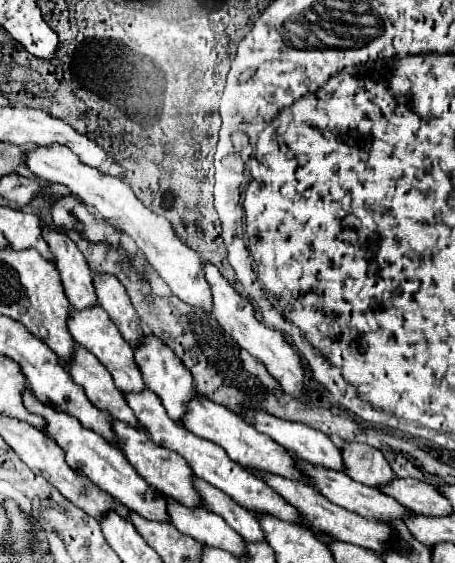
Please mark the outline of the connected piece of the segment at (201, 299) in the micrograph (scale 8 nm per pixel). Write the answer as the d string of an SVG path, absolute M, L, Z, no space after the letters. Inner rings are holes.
M30 144L28 148L24 148L22 160L24 160L24 166L34 176L68 188L74 196L78 196L88 206L94 206L104 218L108 218L120 230L124 230L130 238L134 238L134 242L138 244L138 248L146 256L148 264L160 274L160 278L172 288L172 292L180 300L184 300L192 308L198 308L206 314L212 312L212 308L214 308L212 306L212 290L210 290L208 280L202 274L204 272L204 262L200 260L200 254L196 250L188 248L174 234L170 222L164 216L158 216L150 208L146 208L134 196L134 192L130 190L130 186L122 178L100 174L96 168L86 166L84 162L80 162L80 158L68 146L62 146L62 144L50 144L50 146Z

